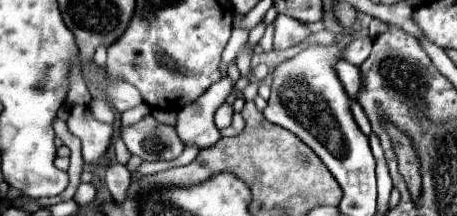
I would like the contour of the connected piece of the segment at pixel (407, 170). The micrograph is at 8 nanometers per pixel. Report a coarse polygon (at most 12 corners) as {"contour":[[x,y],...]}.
{"contour":[[387,127],[399,159],[399,173],[417,199],[421,193],[419,161],[401,131]]}

